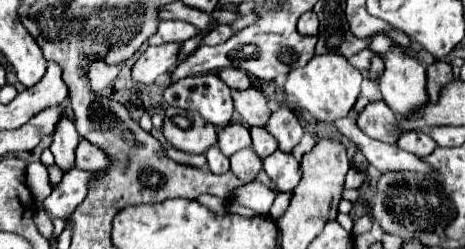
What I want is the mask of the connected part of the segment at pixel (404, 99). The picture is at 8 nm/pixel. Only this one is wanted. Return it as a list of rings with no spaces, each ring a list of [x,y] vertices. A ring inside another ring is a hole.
[[[392,46],[384,54],[376,54],[376,56],[382,56],[382,62],[384,62],[384,72],[378,78],[378,88],[382,92],[384,102],[394,110],[394,114],[408,116],[414,110],[422,108],[422,104],[428,102],[428,94],[426,94],[426,68],[418,60],[408,56],[398,46]]]

